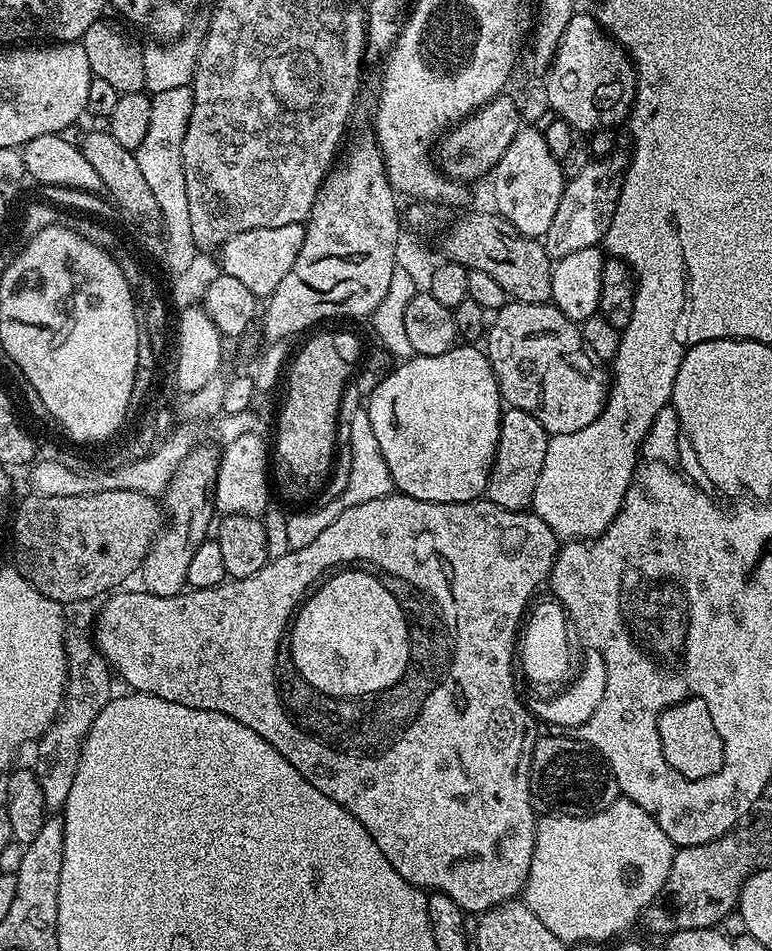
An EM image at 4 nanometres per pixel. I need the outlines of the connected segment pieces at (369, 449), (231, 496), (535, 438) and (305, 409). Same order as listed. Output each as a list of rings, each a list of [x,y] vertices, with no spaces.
[[[361,406],[350,414],[350,430],[346,439],[350,442],[350,482],[346,482],[346,490],[334,498],[334,502],[317,503],[309,512],[296,512],[284,524],[284,540],[289,549],[310,546],[326,526],[330,526],[340,517],[346,508],[353,508],[362,502],[374,502],[374,498],[393,495],[394,485],[390,466],[386,466],[386,458],[382,458],[382,446],[378,446],[378,438],[374,438],[374,426],[370,426],[370,414],[367,407]]]
[[[258,433],[243,434],[242,437],[225,443],[220,452],[220,465],[216,471],[216,494],[214,508],[224,516],[263,517],[270,496],[270,444]]]
[[[505,407],[500,413],[500,437],[496,447],[496,461],[492,464],[488,479],[487,499],[506,510],[523,512],[531,505],[534,486],[542,475],[542,462],[546,462],[546,446],[549,434],[526,410]]]
[[[336,330],[320,332],[317,336],[312,336],[300,349],[291,357],[286,368],[286,380],[288,376],[288,397],[284,400],[284,405],[280,408],[280,421],[276,424],[276,441],[274,447],[282,453],[282,458],[286,462],[288,472],[293,477],[299,472],[320,472],[320,468],[331,469],[336,455],[336,419],[340,403],[344,398],[344,393],[357,371],[358,364],[352,360],[344,360],[340,356],[339,349],[336,349]]]

